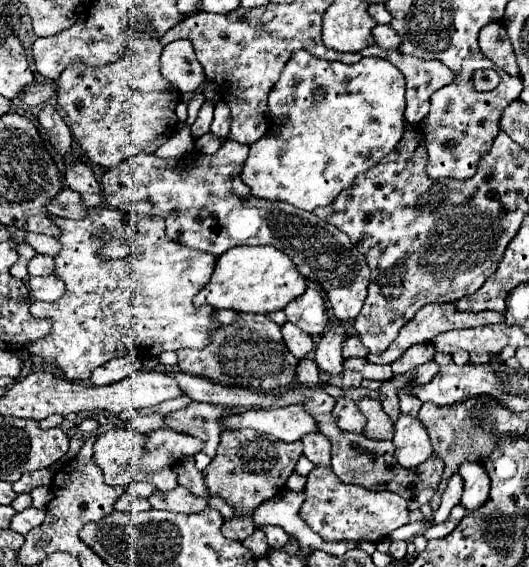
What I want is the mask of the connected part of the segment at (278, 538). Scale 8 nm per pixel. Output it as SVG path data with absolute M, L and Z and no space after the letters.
M259 526L259 528L265 532L267 544L271 548L281 548L289 540L289 536L287 536L287 532L283 528L277 528L277 526Z

